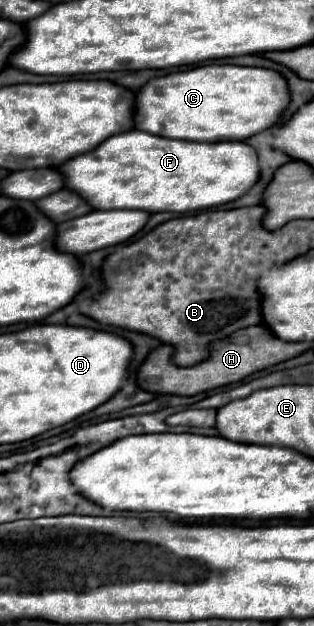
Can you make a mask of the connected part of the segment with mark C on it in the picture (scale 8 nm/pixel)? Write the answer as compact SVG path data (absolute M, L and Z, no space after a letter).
M202 65L152 77L136 91L134 123L138 131L186 141L242 141L268 129L288 107L290 95L280 73L262 67Z

